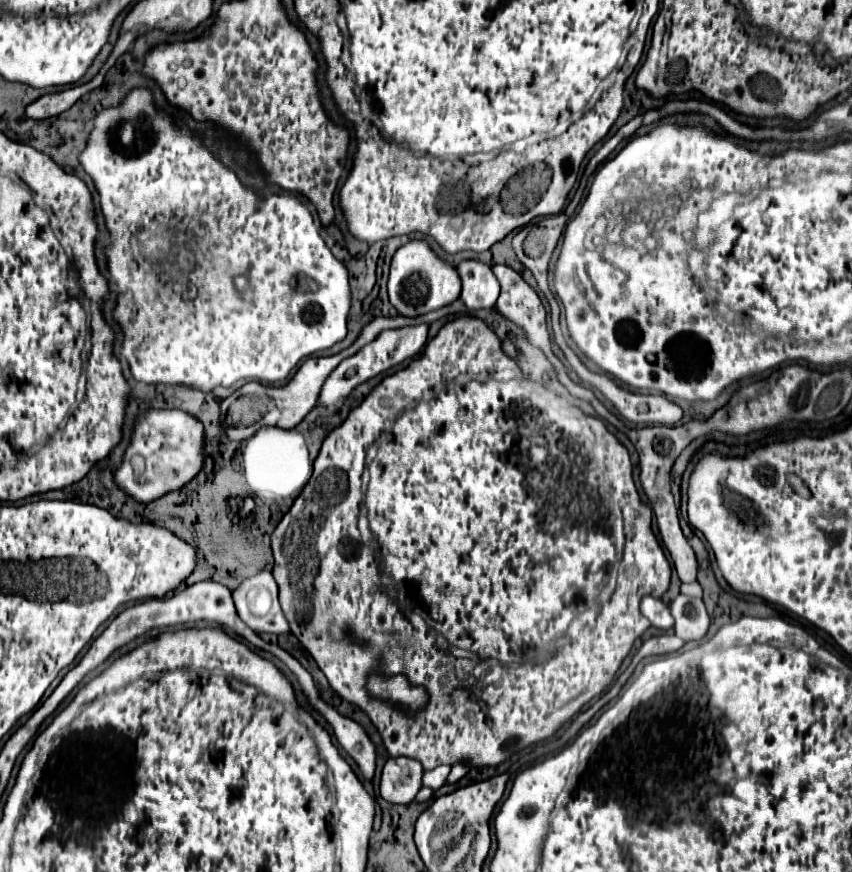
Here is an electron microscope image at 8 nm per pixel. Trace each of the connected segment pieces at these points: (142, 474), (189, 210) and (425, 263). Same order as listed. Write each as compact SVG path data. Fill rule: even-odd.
M178 409L142 411L132 427L132 437L122 463L114 473L114 483L138 503L150 503L164 493L180 489L202 469L202 441L204 427L192 415Z
M134 87L118 105L102 109L94 117L94 129L90 131L90 137L86 141L84 151L80 153L78 161L84 167L84 171L92 177L92 181L100 193L100 207L102 207L104 219L106 219L106 229L110 233L110 247L106 251L108 271L114 277L114 283L118 289L114 317L124 331L122 355L126 357L132 377L136 381L148 383L148 385L158 385L158 383L182 385L182 387L198 389L202 393L210 393L216 387L232 387L236 381L252 381L254 379L264 385L280 383L280 381L288 379L290 371L298 365L298 361L302 357L308 357L316 351L330 349L334 343L338 343L346 337L348 313L352 307L348 269L340 261L336 261L330 247L320 237L306 205L302 205L298 201L298 197L292 193L262 197L254 187L244 185L230 167L226 167L214 153L208 151L208 147L204 145L204 139L200 135L196 135L186 125L184 119L176 119L172 113L166 113L156 107L154 95L150 89ZM158 261L167 266L172 264L175 275L167 272L167 268Z
M410 241L396 251L388 277L390 303L402 317L420 317L442 309L460 297L460 277L454 267L436 257L424 241Z

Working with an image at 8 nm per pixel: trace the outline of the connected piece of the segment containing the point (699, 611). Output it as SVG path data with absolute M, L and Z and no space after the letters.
M680 593L672 601L670 611L672 611L672 617L676 619L674 631L678 637L682 637L684 641L694 641L694 639L702 639L706 635L708 625L710 625L710 615L708 615L702 599Z

